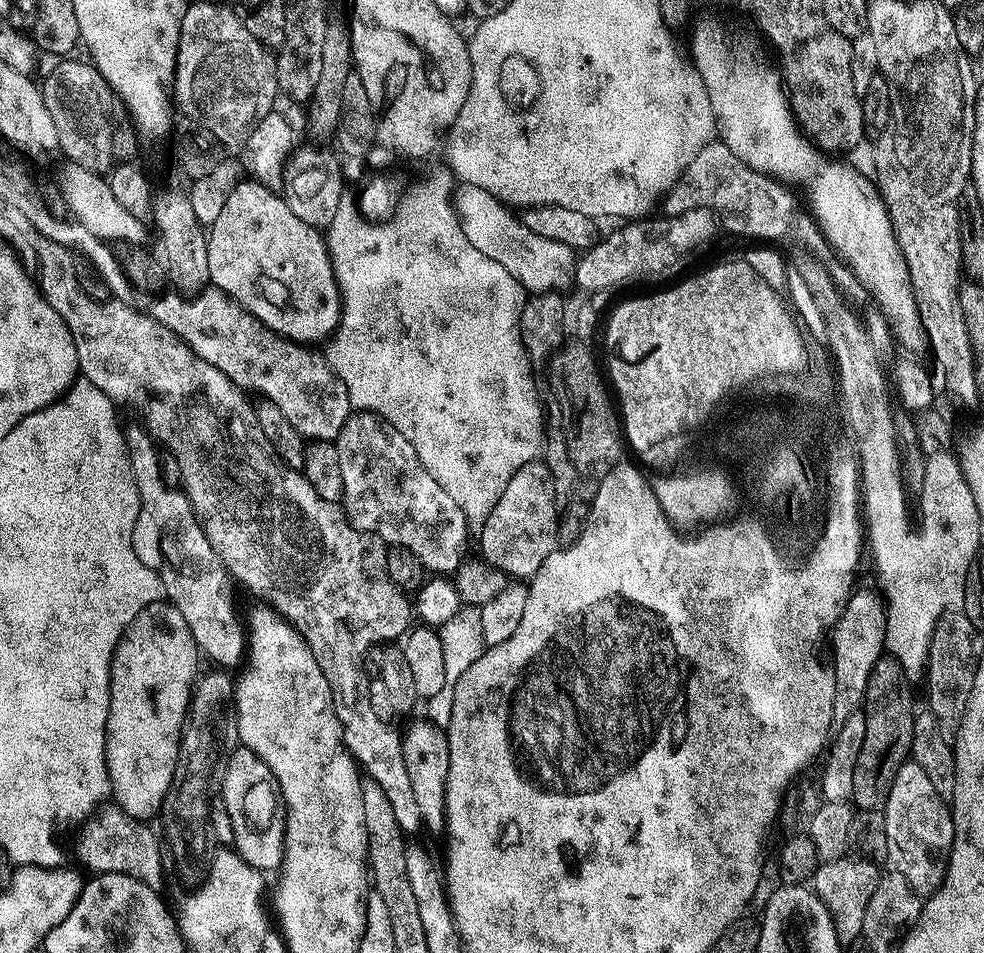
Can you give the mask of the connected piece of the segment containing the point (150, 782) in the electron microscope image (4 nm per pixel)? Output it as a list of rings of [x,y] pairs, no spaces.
[[[167,602],[147,604],[142,614],[128,624],[112,655],[110,710],[106,718],[106,766],[115,807],[135,820],[151,821],[151,816],[155,817],[164,805],[170,790],[174,766],[178,762],[180,733],[184,731],[198,679],[196,656],[198,649],[194,634],[190,634],[190,626],[186,626],[186,618],[182,618],[182,614]]]

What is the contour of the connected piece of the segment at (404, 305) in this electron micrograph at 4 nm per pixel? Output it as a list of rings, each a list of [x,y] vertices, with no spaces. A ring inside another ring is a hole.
[[[351,203],[341,204],[334,222],[326,229],[328,241],[328,253],[332,259],[332,269],[336,275],[336,285],[340,287],[340,302],[342,305],[342,323],[338,331],[331,337],[332,356],[330,363],[336,376],[346,386],[346,394],[354,406],[368,406],[371,400],[376,400],[374,411],[381,416],[390,426],[394,426],[414,446],[422,466],[450,494],[450,498],[456,500],[456,505],[464,510],[464,517],[469,529],[479,530],[483,528],[486,518],[490,518],[490,510],[494,510],[494,502],[506,490],[506,482],[518,474],[526,462],[537,459],[544,447],[544,413],[541,401],[536,401],[536,384],[532,381],[532,368],[528,365],[529,353],[524,350],[524,341],[520,335],[520,314],[518,304],[504,302],[504,296],[508,292],[502,292],[494,286],[494,282],[488,282],[484,278],[486,270],[476,270],[474,260],[468,260],[464,268],[460,268],[460,260],[452,260],[452,264],[424,264],[424,256],[412,256],[412,248],[404,244],[404,240],[388,240],[388,232],[376,232],[376,223],[372,223],[362,216],[359,207],[350,206]]]

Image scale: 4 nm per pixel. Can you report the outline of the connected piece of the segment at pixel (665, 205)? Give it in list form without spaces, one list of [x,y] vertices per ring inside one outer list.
[[[713,142],[705,144],[694,162],[688,164],[688,170],[680,177],[680,181],[669,190],[662,201],[662,212],[666,216],[677,216],[691,208],[707,208],[718,217],[719,223],[728,232],[736,236],[753,236],[756,242],[776,242],[779,236],[784,236],[794,224],[796,200],[792,197],[793,189],[779,181],[774,176],[767,176],[764,172],[754,170],[742,162],[729,150],[725,144]]]

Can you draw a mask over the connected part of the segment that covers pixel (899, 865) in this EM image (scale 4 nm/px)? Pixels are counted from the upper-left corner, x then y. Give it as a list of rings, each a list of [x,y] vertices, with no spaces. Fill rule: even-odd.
[[[915,762],[901,764],[890,794],[882,809],[884,829],[886,830],[887,859],[892,860],[891,867],[910,882],[910,886],[921,898],[931,897],[944,880],[944,871],[948,869],[948,855],[952,853],[954,822],[949,801],[944,800],[934,790],[926,770]]]

